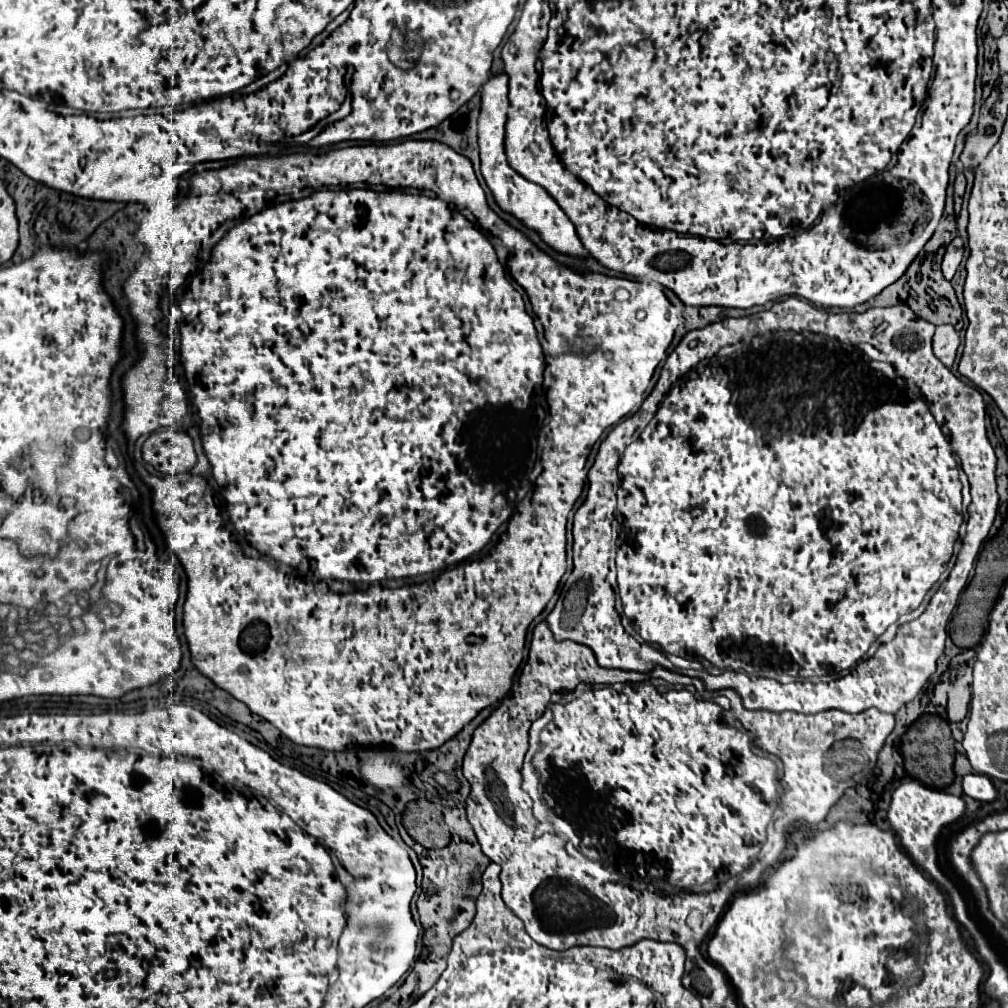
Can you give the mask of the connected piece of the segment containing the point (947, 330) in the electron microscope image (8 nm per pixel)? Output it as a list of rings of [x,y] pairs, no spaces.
[[[950,324],[936,326],[934,338],[932,338],[932,350],[934,350],[934,356],[936,356],[944,366],[948,366],[948,368],[952,366],[958,346],[960,346],[960,336],[958,336],[958,332],[954,330],[954,326],[950,326]]]

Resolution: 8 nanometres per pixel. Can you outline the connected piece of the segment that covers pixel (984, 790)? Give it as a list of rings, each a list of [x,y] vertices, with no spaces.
[[[970,772],[962,778],[964,794],[980,800],[980,802],[992,802],[996,798],[996,788],[988,788],[988,776],[982,776],[978,772]]]

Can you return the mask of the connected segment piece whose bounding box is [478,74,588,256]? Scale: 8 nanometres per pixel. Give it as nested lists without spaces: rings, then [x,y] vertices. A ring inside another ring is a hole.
[[[496,74],[482,86],[482,110],[478,118],[478,144],[480,144],[480,160],[482,160],[482,176],[492,190],[498,206],[516,218],[520,218],[528,228],[534,228],[546,244],[554,250],[572,254],[572,256],[588,256],[584,250],[578,234],[574,232],[574,224],[562,212],[562,208],[550,198],[550,194],[536,186],[534,182],[522,178],[516,170],[512,170],[506,162],[504,154],[504,122],[506,122],[506,108],[508,108],[508,76]]]

